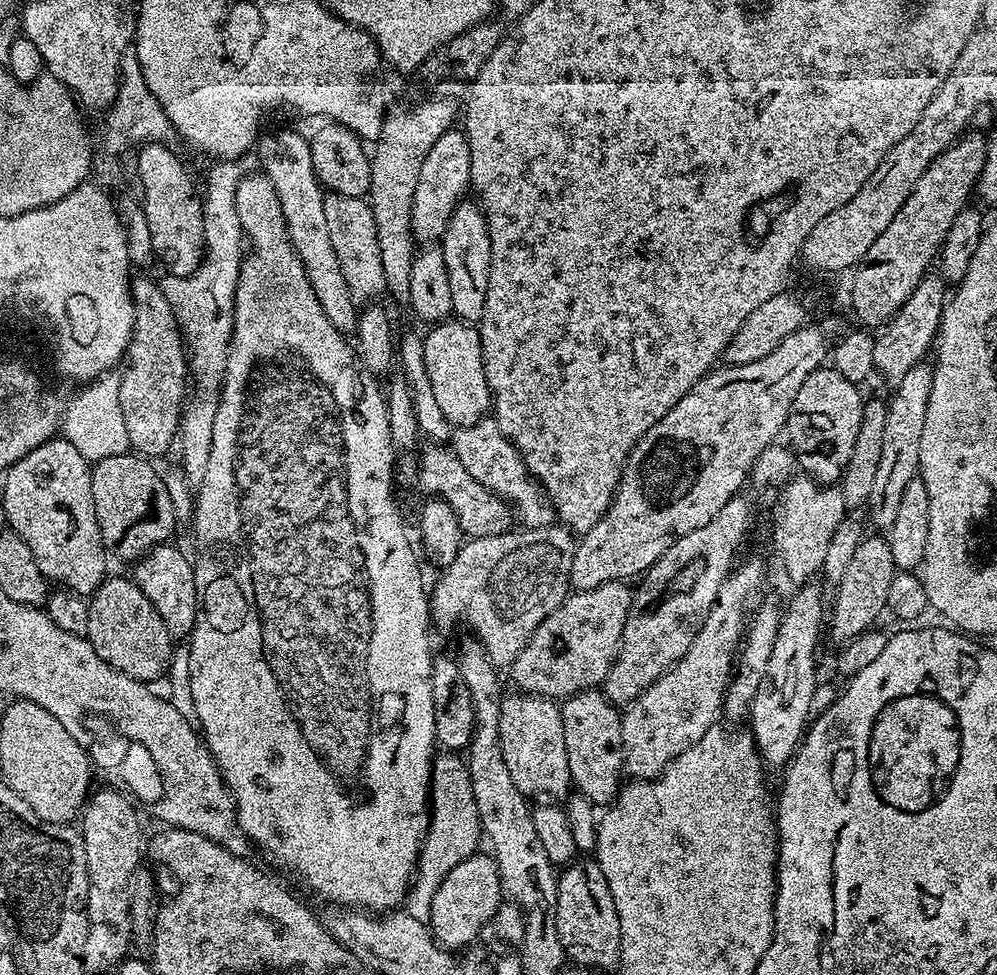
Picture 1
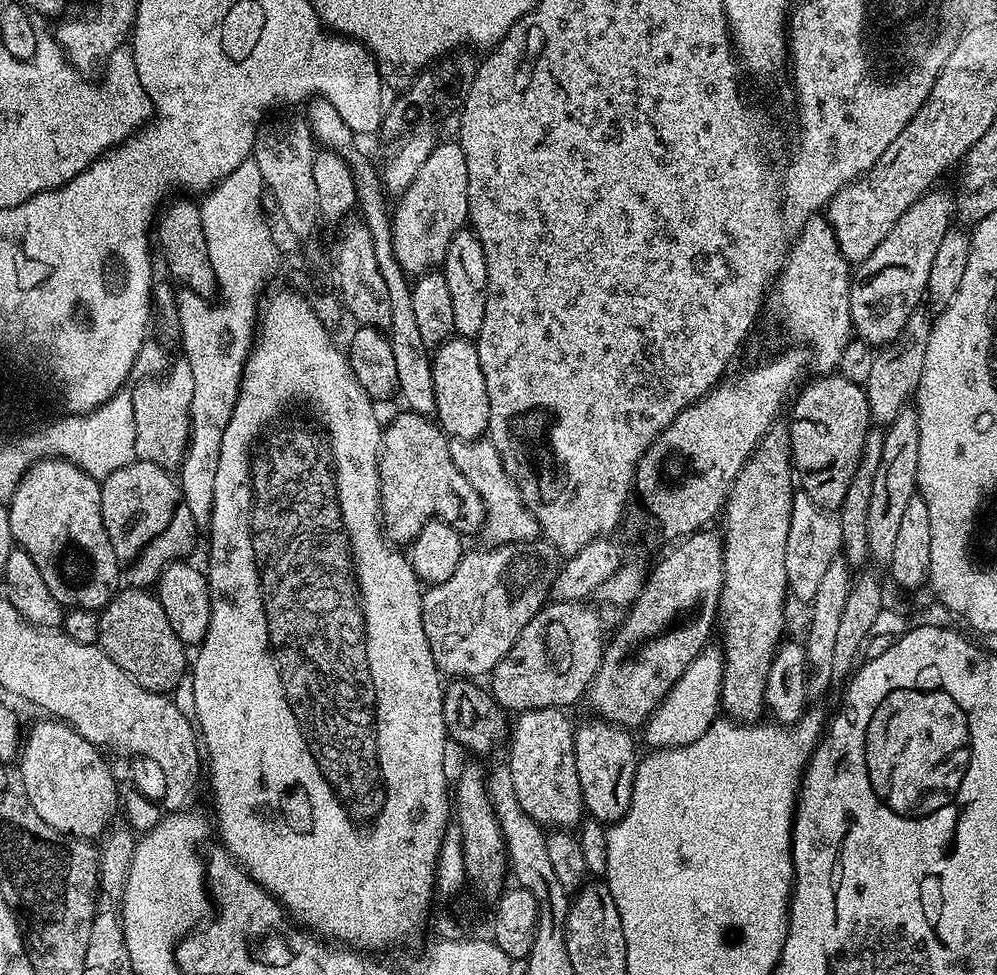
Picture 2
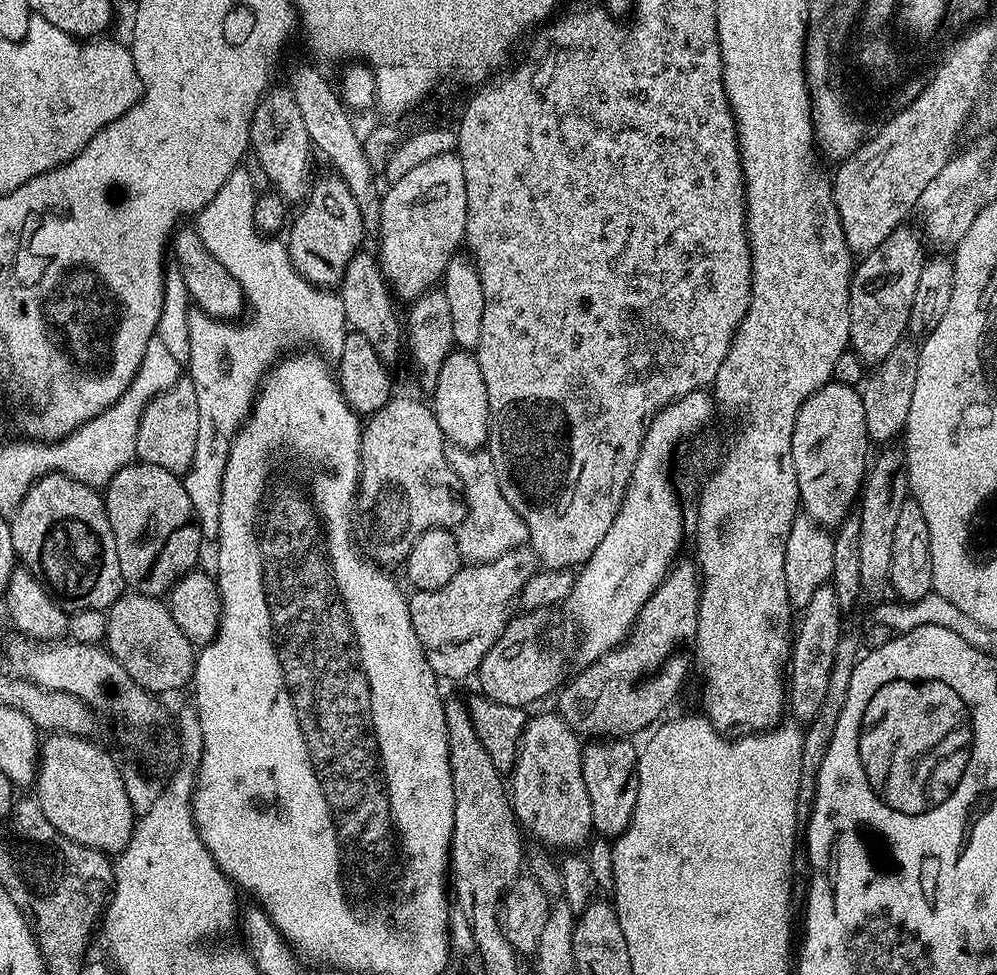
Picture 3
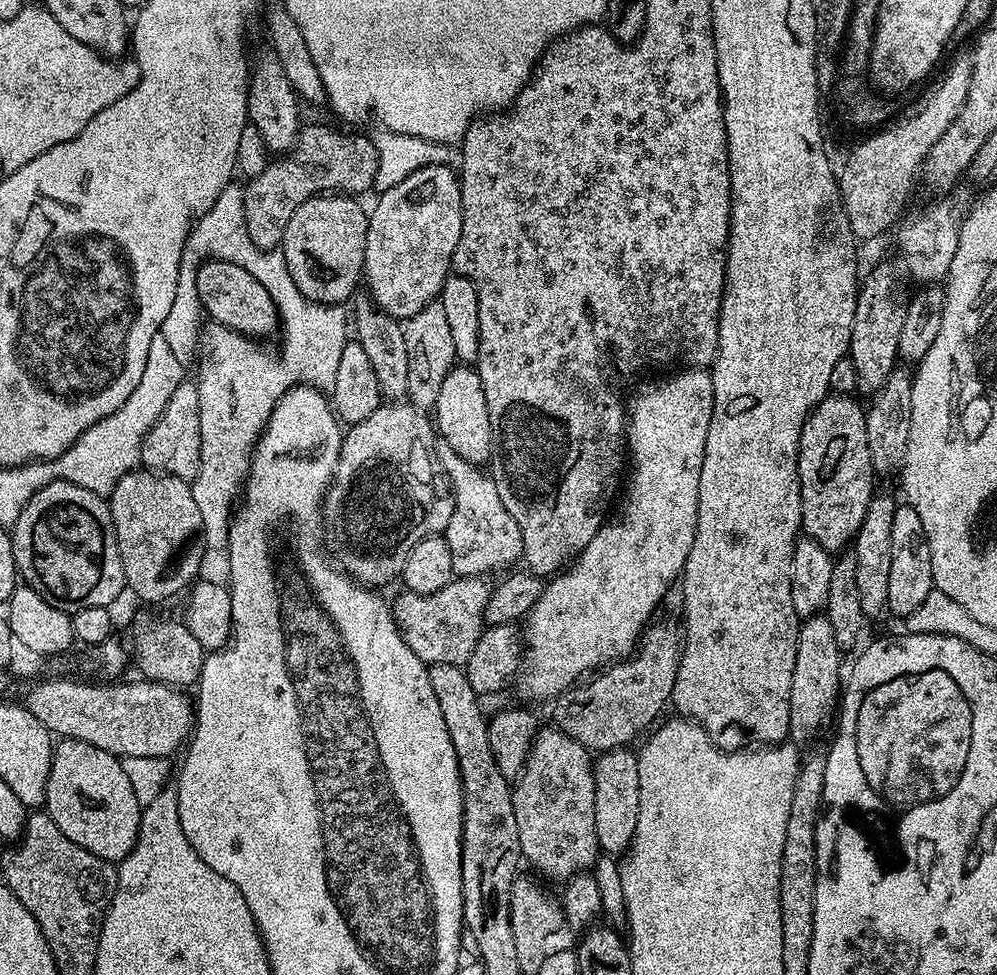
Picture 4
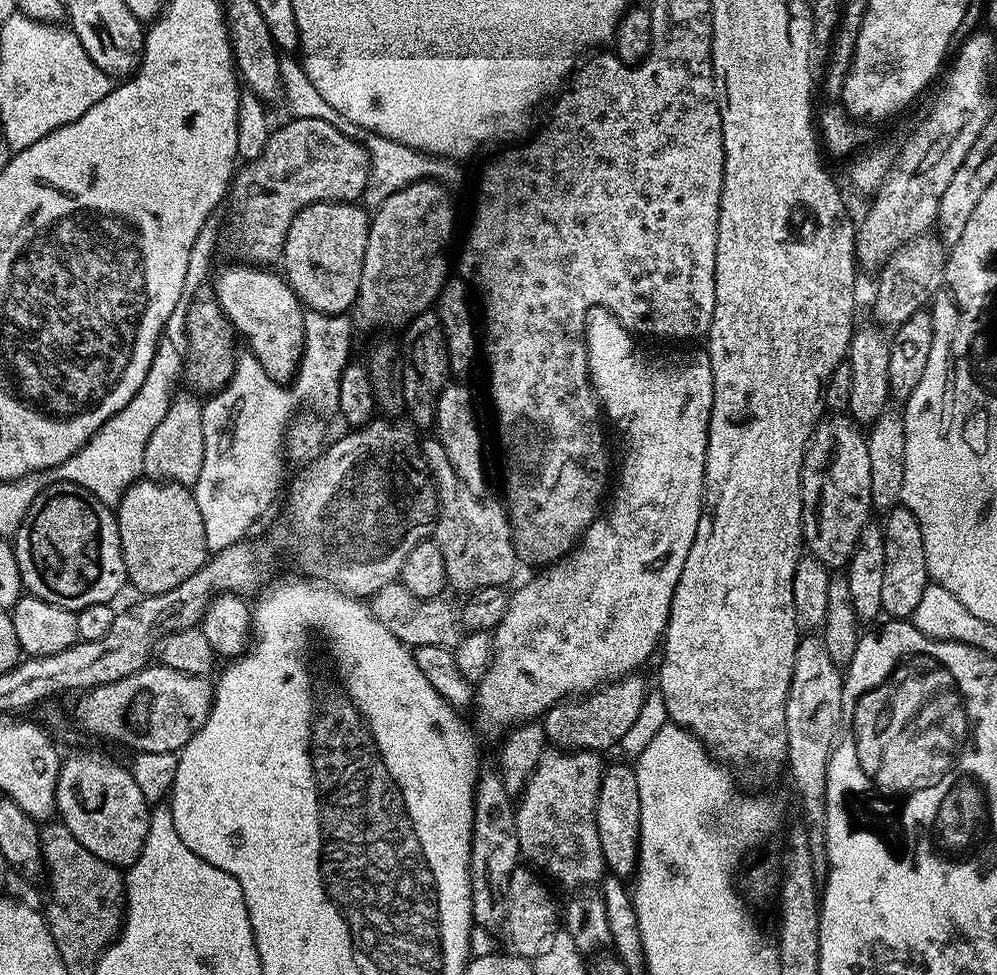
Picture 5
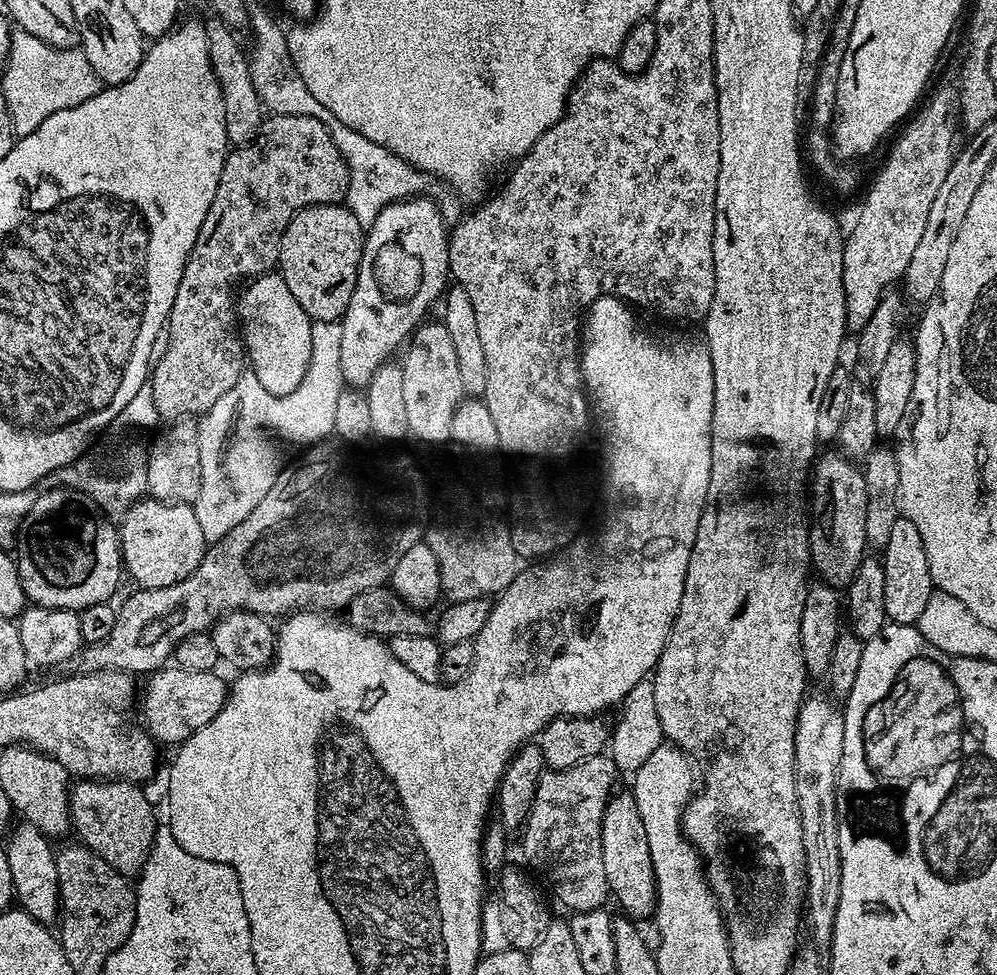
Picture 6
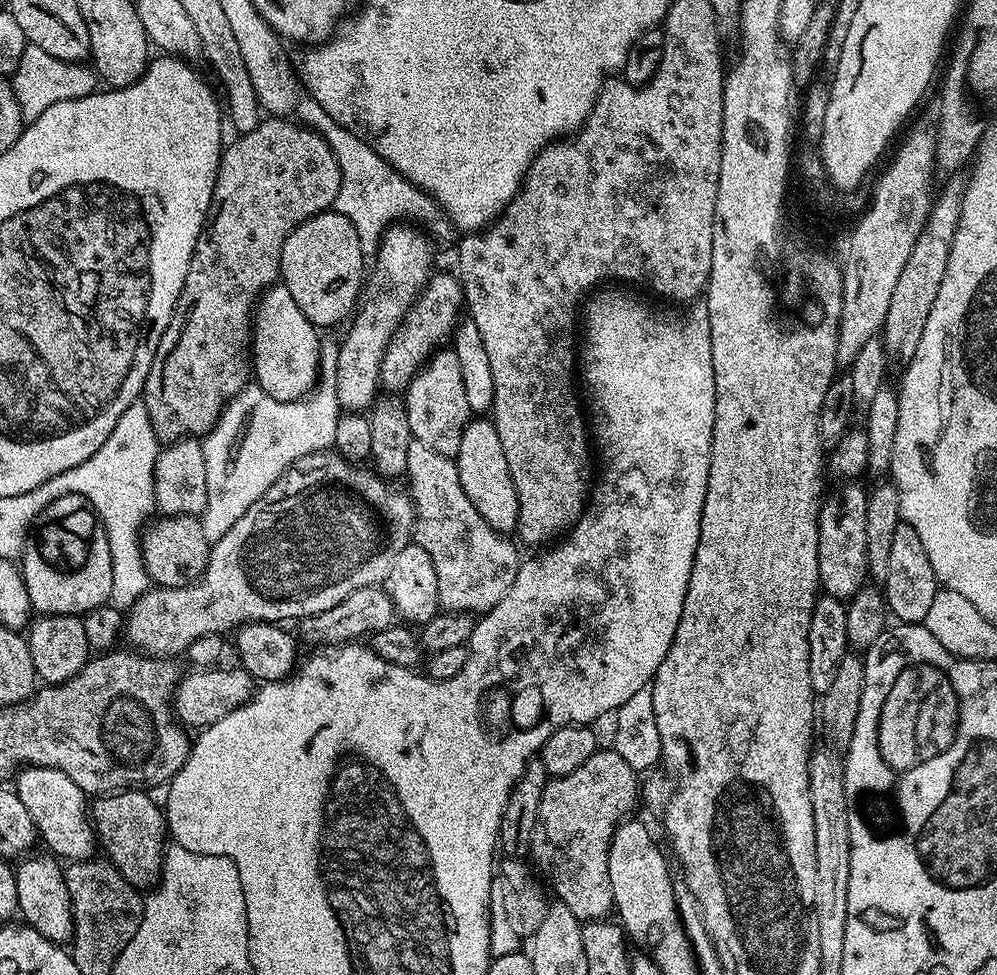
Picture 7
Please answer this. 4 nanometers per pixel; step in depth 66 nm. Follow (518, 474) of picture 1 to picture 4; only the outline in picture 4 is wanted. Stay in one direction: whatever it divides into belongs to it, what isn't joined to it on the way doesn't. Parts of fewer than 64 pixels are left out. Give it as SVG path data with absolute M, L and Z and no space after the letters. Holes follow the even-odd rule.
M437 439L436 442L436 463L446 473L448 482L452 485L454 514L450 514L450 522L442 535L450 546L453 573L457 577L483 577L488 574L484 572L496 572L515 560L519 561L524 555L522 530L518 530L518 522L510 518L510 510L502 506L496 480L488 477L481 465L466 462L466 458L454 454L454 450L450 450L450 446L442 439Z

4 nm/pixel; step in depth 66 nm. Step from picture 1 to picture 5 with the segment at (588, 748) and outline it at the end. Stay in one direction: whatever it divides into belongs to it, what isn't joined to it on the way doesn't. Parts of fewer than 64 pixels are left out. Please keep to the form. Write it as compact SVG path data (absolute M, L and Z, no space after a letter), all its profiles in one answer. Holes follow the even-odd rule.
M631 763L611 764L604 769L602 786L598 790L596 803L596 825L598 826L598 842L602 842L605 869L611 875L628 878L636 871L636 864L640 861L640 819L642 818L642 802L638 802L638 778L636 769Z

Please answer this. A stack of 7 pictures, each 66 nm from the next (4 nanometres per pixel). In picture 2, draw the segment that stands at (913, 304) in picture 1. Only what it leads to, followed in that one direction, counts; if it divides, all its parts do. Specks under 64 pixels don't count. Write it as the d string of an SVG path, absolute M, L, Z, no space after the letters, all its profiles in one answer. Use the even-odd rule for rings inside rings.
M918 310L910 314L898 338L894 338L894 342L883 345L876 352L870 378L862 387L868 399L868 415L875 423L876 420L880 423L877 425L887 426L891 420L898 418L900 411L915 397L916 387L920 385L922 378L922 365L926 362L926 342L930 342L933 322L933 317L925 312Z

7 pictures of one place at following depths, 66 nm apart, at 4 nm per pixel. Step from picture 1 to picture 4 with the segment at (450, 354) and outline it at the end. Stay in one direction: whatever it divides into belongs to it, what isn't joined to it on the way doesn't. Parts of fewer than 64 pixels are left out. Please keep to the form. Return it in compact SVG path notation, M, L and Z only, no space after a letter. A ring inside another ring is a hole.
M453 366L440 379L440 389L434 401L434 427L439 439L445 440L461 458L471 464L487 465L487 460L494 456L494 441L490 414L486 410L486 394L475 367Z

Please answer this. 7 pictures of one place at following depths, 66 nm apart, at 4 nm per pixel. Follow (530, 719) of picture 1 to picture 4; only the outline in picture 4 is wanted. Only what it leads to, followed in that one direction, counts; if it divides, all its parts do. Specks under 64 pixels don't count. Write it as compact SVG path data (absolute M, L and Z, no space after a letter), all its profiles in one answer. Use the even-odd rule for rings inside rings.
M555 726L541 727L537 732L528 760L514 781L512 801L514 818L518 821L520 855L544 876L566 882L571 876L587 872L601 855L598 834L594 830L594 763L593 753L582 747Z

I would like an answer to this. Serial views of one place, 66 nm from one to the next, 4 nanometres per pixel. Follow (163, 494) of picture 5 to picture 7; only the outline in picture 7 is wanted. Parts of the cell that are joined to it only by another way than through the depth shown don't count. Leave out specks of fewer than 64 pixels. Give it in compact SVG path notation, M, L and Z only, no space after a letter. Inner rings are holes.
M161 515L159 519L153 519L140 538L140 557L149 581L161 588L181 588L191 584L195 577L204 573L208 561L210 545L204 525L194 516Z

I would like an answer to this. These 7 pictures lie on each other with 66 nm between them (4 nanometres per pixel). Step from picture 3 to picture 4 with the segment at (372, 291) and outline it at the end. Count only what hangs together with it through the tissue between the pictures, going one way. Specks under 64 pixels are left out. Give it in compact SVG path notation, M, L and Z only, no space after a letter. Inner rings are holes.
M360 295L355 297L350 308L350 324L354 329L354 338L370 357L370 363L374 366L374 374L378 378L378 390L381 397L388 402L407 401L414 377L410 374L410 358L406 354L404 325L390 314L383 312L381 308L377 308L371 296Z

